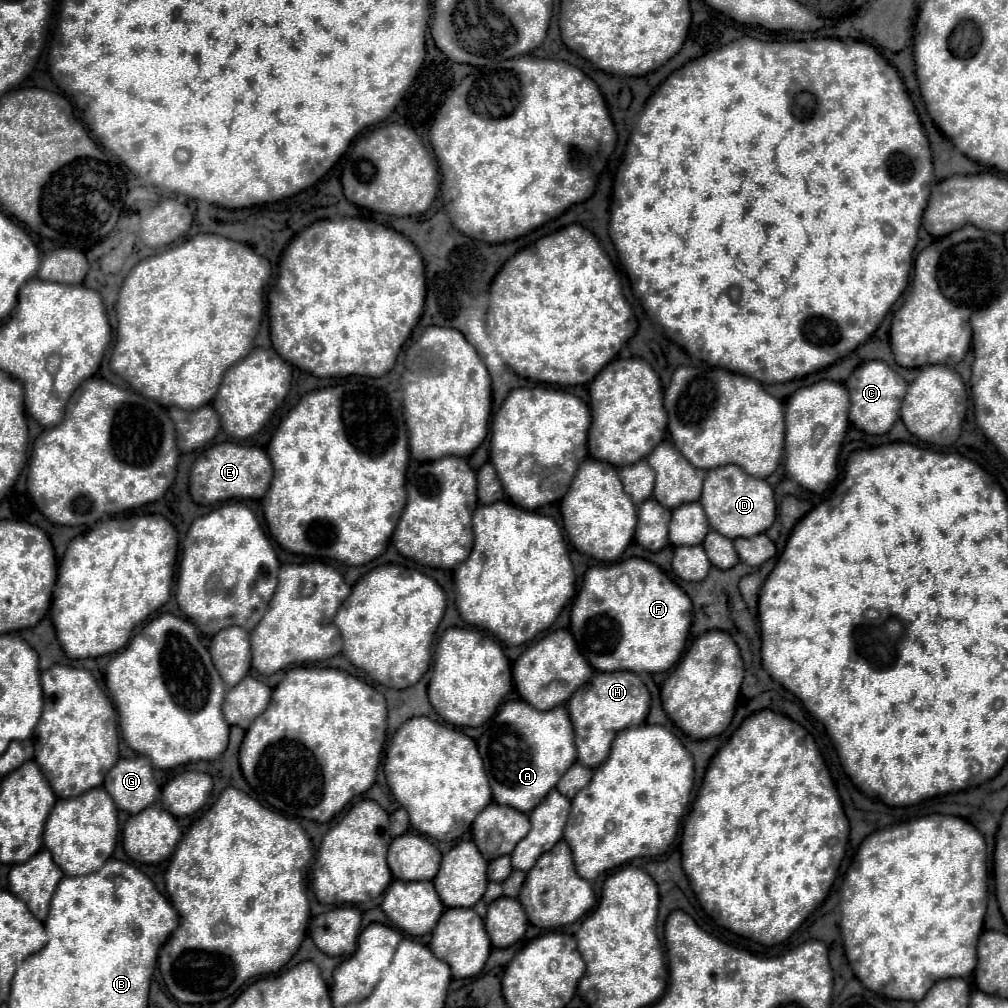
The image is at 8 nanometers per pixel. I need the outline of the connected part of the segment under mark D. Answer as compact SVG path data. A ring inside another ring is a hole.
M721 466L707 472L705 484L703 484L703 496L701 506L705 508L707 520L715 532L721 532L723 536L729 536L731 540L741 536L757 536L771 528L775 522L775 492L773 488L755 476L749 476L739 466Z

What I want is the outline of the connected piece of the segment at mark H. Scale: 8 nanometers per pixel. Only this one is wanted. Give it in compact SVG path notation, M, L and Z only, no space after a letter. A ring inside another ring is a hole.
M595 672L567 702L567 710L575 728L577 760L587 768L597 768L609 756L609 748L619 730L639 726L649 714L651 694L643 680L633 672Z

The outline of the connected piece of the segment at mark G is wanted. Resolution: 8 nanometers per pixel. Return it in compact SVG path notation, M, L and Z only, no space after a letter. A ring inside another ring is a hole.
M145 756L119 760L105 776L103 788L113 796L119 810L137 814L159 800L159 786L151 760Z

